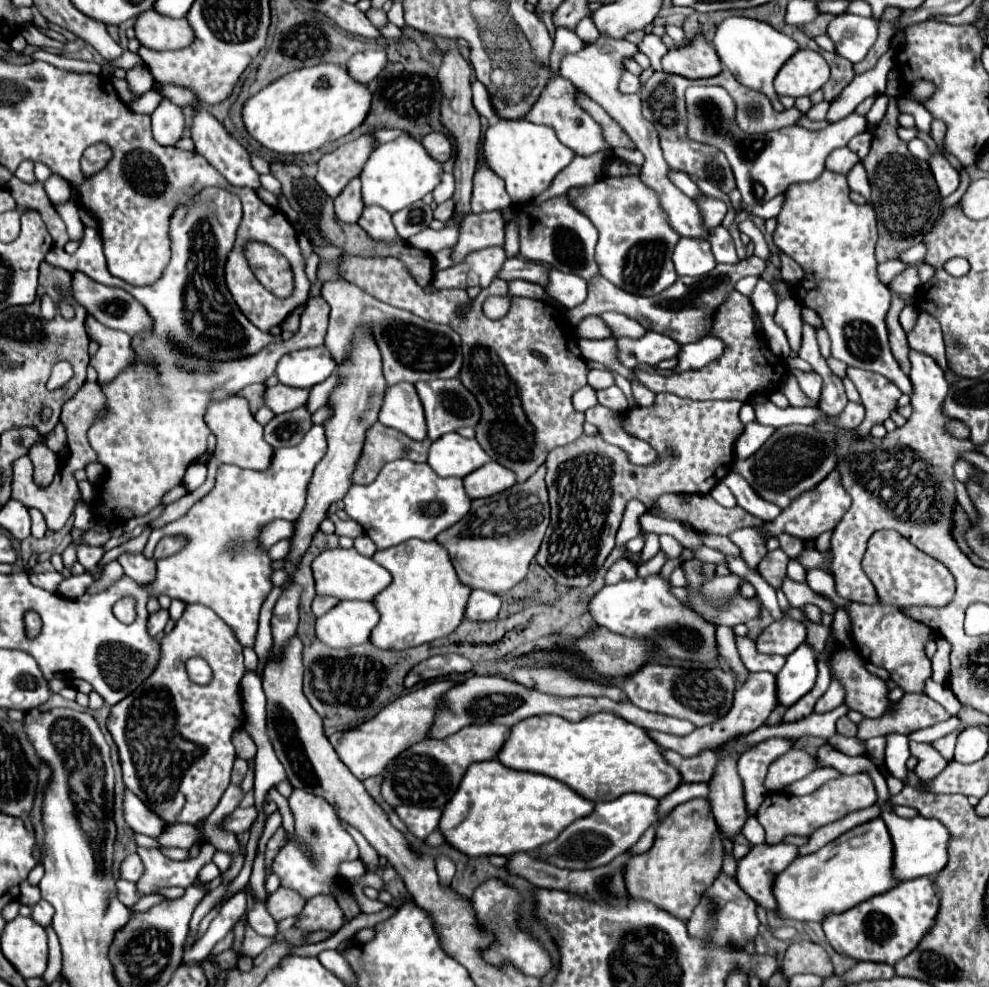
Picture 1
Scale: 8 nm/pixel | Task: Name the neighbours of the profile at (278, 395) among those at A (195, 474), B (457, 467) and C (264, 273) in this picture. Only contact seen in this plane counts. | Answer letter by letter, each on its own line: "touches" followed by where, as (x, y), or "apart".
A: apart
B: apart
C: apart

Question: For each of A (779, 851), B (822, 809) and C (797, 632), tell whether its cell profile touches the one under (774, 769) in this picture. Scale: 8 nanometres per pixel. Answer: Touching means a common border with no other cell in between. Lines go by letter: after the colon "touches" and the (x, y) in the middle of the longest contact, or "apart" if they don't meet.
A: apart
B: touches (775, 791)
C: apart

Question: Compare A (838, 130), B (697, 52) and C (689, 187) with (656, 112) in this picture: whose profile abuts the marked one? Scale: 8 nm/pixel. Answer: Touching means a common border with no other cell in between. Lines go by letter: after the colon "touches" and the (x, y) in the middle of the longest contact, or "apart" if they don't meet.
A: touches (706, 142)
B: touches (677, 74)
C: touches (682, 172)

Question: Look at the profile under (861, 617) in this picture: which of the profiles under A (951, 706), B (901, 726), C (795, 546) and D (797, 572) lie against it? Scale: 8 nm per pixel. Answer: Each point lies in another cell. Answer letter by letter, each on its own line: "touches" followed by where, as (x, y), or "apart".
A: touches (924, 684)
B: touches (915, 693)
C: apart
D: apart

